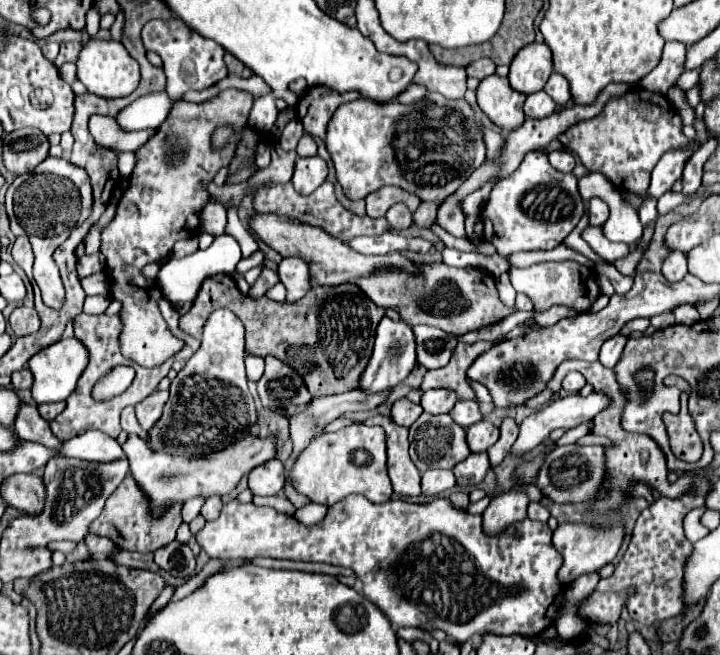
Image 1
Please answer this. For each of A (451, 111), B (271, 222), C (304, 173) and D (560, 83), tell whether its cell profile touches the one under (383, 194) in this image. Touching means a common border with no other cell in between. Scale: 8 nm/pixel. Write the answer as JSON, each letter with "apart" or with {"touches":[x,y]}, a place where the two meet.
{"A":{"touches":[396,186]},"B":"apart","C":"apart","D":"apart"}

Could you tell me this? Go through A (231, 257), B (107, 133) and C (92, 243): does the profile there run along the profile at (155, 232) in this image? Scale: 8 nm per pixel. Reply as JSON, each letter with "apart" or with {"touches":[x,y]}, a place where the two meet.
{"A":{"touches":[159,288]},"B":{"touches":[145,142]},"C":{"touches":[100,238]}}

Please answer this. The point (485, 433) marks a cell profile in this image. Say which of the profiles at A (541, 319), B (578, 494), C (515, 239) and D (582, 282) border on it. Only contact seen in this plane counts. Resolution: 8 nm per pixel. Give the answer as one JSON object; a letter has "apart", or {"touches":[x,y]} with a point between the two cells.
{"A":"apart","B":"apart","C":"apart","D":"apart"}

